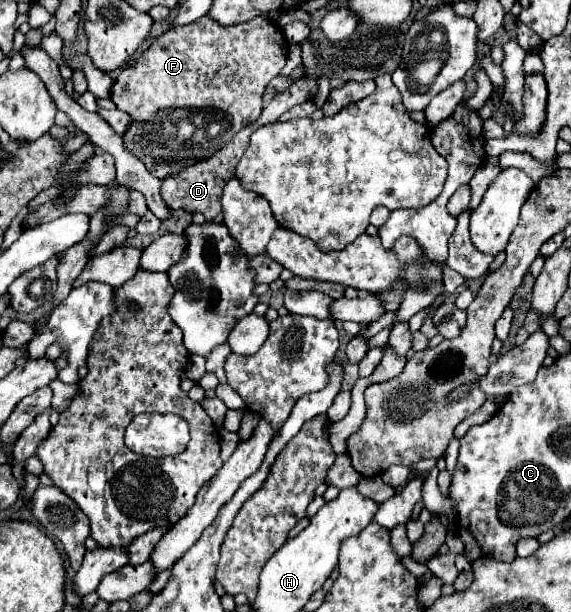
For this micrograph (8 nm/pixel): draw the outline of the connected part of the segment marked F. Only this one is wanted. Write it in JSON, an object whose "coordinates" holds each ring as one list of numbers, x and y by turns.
{"coordinates":[[202,17,184,27,174,27,160,35,130,67,126,67,114,87,110,99,120,111,132,117,132,125,122,135,124,147,144,159,144,167,158,179,186,169,220,151,242,127,260,117,262,96,268,83,277,77,288,59,288,41,276,23,264,17,250,19,240,25,222,27,210,17]]}

